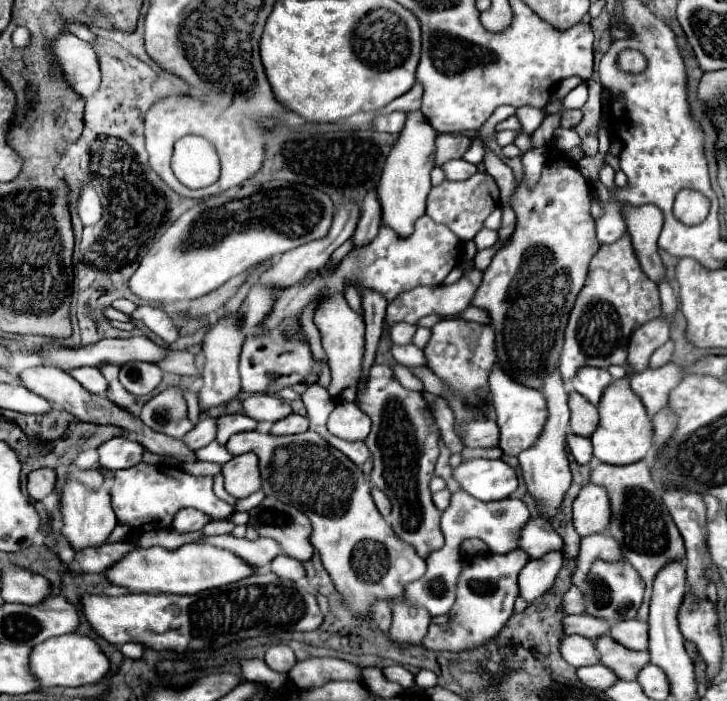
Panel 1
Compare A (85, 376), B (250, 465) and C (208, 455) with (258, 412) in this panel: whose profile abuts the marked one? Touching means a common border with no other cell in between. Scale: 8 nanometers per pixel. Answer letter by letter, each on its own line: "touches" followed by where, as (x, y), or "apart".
A: apart
B: apart
C: apart

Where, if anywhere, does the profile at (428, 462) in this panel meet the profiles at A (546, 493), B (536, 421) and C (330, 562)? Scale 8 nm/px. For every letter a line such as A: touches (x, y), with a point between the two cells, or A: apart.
A: apart
B: apart
C: touches (405, 541)

